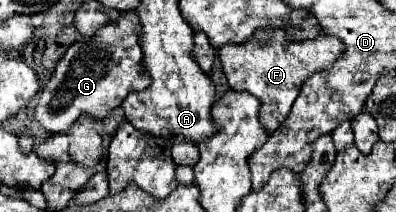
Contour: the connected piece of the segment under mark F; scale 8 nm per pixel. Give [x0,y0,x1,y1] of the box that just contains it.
[219,29,345,135]

